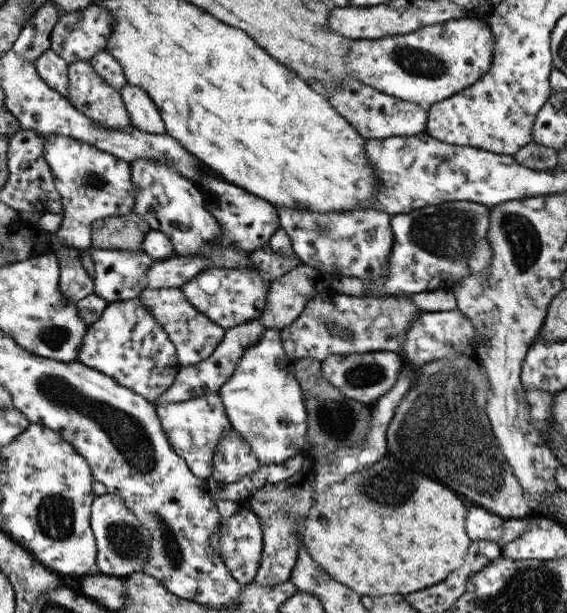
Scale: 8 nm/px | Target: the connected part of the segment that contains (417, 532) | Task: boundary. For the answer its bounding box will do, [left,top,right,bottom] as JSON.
[302,459,471,597]

